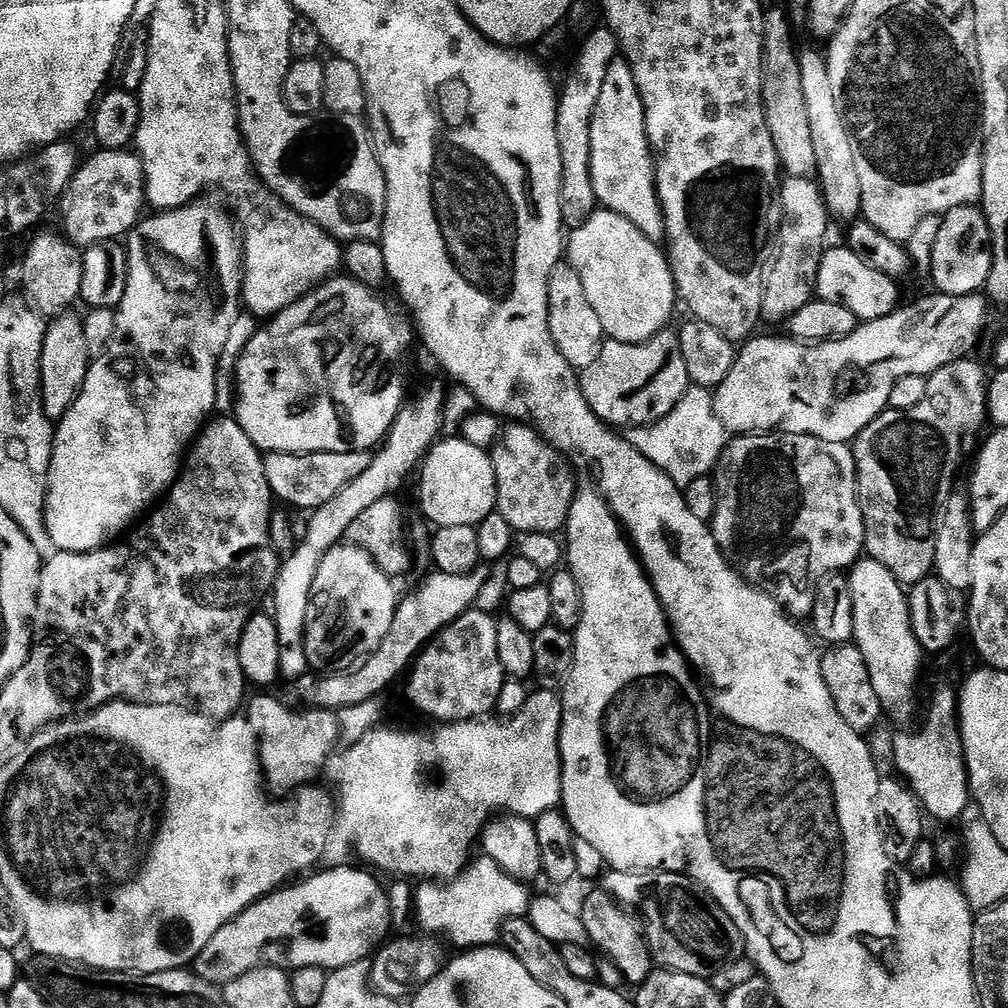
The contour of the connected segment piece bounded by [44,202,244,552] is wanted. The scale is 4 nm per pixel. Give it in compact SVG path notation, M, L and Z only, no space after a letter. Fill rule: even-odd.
M193 202L182 208L164 210L159 214L152 214L156 216L150 217L149 220L148 217L141 219L126 237L128 285L115 313L116 333L112 336L112 345L105 350L101 360L99 357L89 364L86 382L82 386L79 398L74 402L72 409L55 425L52 437L52 461L48 471L48 493L44 499L44 521L54 546L61 552L94 552L115 541L119 537L116 535L127 524L135 525L157 503L156 496L163 497L176 483L181 475L182 461L186 453L213 415L216 406L216 371L220 365L222 346L226 346L230 330L237 327L242 315L244 249L233 217L229 213L227 216L222 209L215 208L212 204L200 203L204 202Z

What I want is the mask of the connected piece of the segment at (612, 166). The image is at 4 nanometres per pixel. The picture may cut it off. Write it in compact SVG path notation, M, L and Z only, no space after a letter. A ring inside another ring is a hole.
M613 60L606 70L606 82L590 126L590 174L597 201L607 211L617 212L634 222L646 238L660 242L665 239L664 209L656 193L656 161L654 149L648 141L644 103L634 82L632 66L627 60Z

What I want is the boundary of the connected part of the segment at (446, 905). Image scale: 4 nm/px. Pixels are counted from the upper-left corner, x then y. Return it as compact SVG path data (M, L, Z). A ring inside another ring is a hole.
M480 854L453 880L421 883L414 892L414 920L420 923L424 931L421 933L432 938L445 936L460 950L492 946L500 940L500 929L505 921L513 916L524 916L529 911L530 892L524 888L527 887L510 878L498 862Z

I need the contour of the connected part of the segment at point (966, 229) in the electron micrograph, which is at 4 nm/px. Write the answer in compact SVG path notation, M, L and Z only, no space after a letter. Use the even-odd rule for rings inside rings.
M976 206L952 208L943 213L938 230L938 238L934 242L934 254L932 255L932 267L930 275L936 283L935 291L945 296L970 296L979 293L985 287L990 274L992 262L992 235L990 226L986 222L984 213Z

